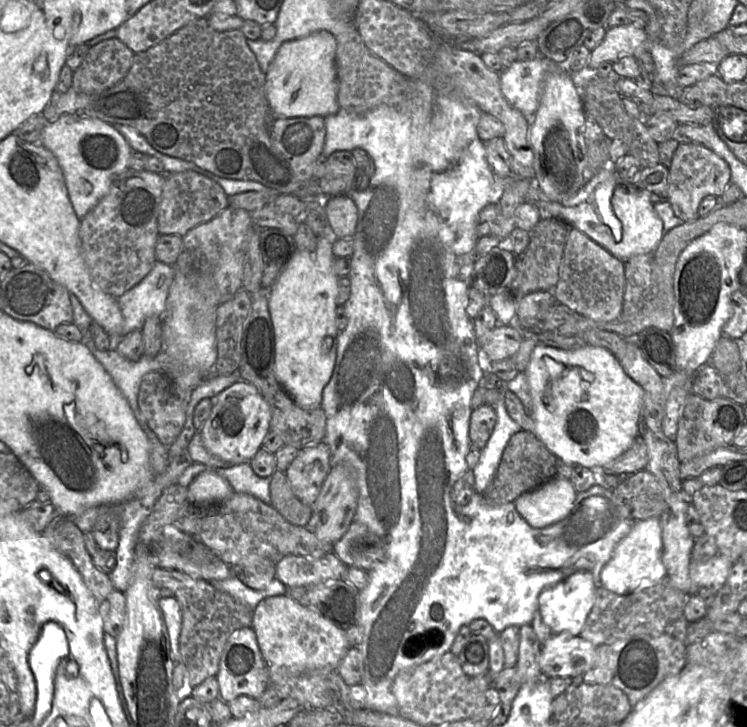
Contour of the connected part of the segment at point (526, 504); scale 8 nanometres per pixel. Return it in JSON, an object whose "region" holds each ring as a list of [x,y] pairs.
{"region":[[[554,477],[538,488],[521,494],[515,508],[534,528],[545,528],[565,518],[573,508],[577,492],[570,479]]]}

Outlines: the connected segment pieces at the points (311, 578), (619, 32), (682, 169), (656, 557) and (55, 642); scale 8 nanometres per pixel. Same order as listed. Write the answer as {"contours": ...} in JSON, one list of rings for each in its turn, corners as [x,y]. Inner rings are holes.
{"contours":[[[[334,552],[322,556],[288,555],[275,564],[275,574],[287,588],[344,579],[348,566]]],[[[632,24],[607,28],[602,43],[591,51],[587,70],[595,70],[600,64],[633,56],[637,49],[649,48],[649,38],[644,28]]],[[[680,143],[668,168],[668,197],[675,215],[683,222],[696,220],[698,207],[707,196],[720,198],[731,182],[731,170],[726,161],[701,144]]],[[[657,517],[636,521],[630,532],[618,543],[600,574],[600,586],[626,595],[654,586],[666,576],[662,559],[661,526]]],[[[47,623],[29,654],[29,665],[37,683],[38,698],[51,703],[56,673],[58,669],[61,669],[60,672],[64,670],[62,665],[67,661],[69,661],[69,646],[64,630],[56,623]]]]}

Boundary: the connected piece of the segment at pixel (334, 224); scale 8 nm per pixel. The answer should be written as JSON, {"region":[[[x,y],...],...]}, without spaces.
{"region":[[[337,195],[323,200],[323,210],[328,226],[336,238],[353,238],[358,210],[347,195]]]}

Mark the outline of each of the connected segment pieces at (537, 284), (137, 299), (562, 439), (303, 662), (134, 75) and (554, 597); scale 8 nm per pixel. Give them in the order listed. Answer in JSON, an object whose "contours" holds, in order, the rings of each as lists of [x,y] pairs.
{"contours":[[[[542,217],[529,232],[529,244],[516,256],[516,277],[511,291],[516,297],[522,297],[537,291],[552,291],[559,280],[560,266],[565,244],[571,226],[554,217]]],[[[156,260],[150,272],[139,283],[118,297],[123,316],[121,337],[133,330],[141,330],[145,320],[149,317],[163,317],[174,277],[175,267],[173,265]]],[[[588,344],[578,349],[564,350],[538,345],[525,372],[533,402],[535,435],[557,458],[574,466],[600,470],[627,451],[640,434],[644,390],[606,348]]],[[[287,594],[264,598],[254,609],[252,628],[268,669],[276,666],[300,673],[320,669],[338,671],[342,658],[351,647],[344,630]]],[[[199,18],[185,27],[177,30],[157,45],[139,53],[134,53],[132,65],[126,76],[113,87],[92,94],[85,94],[75,91],[72,87],[64,93],[55,92],[42,116],[46,122],[52,122],[62,115],[71,115],[78,117],[96,118],[111,125],[126,125],[137,130],[147,142],[157,151],[170,157],[178,158],[196,164],[212,174],[227,179],[255,181],[271,188],[280,194],[294,195],[298,198],[317,198],[323,197],[317,179],[312,177],[309,180],[300,180],[292,172],[287,161],[273,147],[270,132],[268,129],[269,104],[265,96],[265,74],[261,71],[255,55],[247,45],[247,39],[240,29],[219,32],[214,30],[207,18]]],[[[587,571],[574,572],[563,581],[544,589],[538,597],[539,613],[543,622],[553,634],[568,632],[572,635],[579,635],[595,602],[595,591],[596,585],[593,577],[591,573]]]]}

